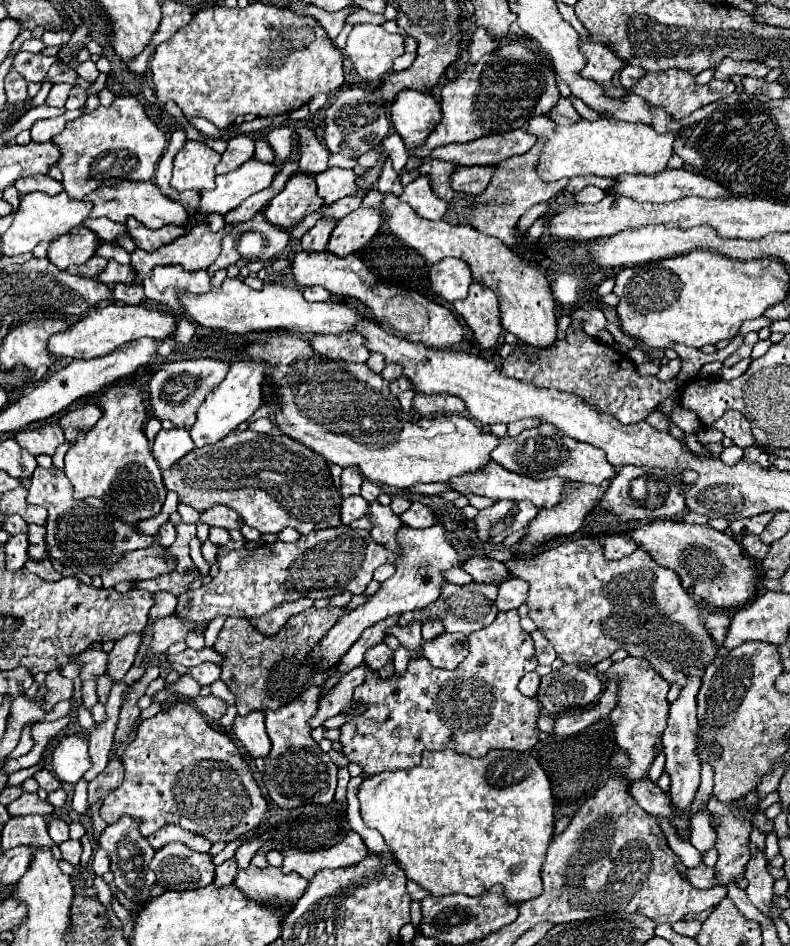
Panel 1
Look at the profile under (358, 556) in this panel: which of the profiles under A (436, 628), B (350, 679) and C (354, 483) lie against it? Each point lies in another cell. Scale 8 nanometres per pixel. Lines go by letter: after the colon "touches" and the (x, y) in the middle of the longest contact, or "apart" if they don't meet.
A: apart
B: apart
C: apart

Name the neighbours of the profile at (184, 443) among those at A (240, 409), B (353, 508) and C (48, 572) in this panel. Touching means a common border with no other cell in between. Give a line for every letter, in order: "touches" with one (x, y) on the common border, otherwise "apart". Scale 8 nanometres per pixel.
A: touches (191, 438)
B: apart
C: apart

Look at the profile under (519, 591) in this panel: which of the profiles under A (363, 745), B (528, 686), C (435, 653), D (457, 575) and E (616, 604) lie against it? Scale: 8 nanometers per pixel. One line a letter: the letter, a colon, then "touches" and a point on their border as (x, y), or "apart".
A: touches (507, 610)
B: apart
C: apart
D: apart
E: touches (528, 586)

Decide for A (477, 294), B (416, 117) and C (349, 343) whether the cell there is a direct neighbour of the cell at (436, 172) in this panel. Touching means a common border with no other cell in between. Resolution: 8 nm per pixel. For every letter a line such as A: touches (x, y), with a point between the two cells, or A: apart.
A: apart
B: apart
C: apart

